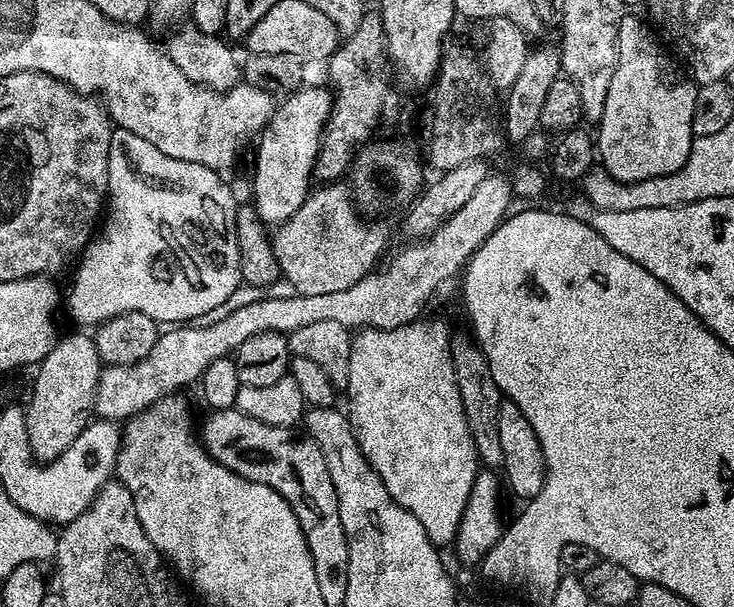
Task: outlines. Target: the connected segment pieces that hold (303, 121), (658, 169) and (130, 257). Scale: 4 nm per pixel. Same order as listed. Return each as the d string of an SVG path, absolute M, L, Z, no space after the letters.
M302 86L275 105L268 126L260 133L256 169L252 172L252 198L257 213L268 226L284 224L302 206L314 184L320 137L332 112L332 94L327 87Z
M632 14L620 19L620 53L606 94L606 110L598 121L600 136L598 132L595 137L599 163L624 178L677 172L686 162L694 139L692 119L697 85L672 65L673 57L656 45L648 33L649 25L645 24Z
M116 128L108 155L106 215L102 227L79 257L72 289L66 292L66 308L68 304L73 318L80 324L99 326L118 314L141 312L157 322L192 322L195 316L222 307L242 281L235 236L238 200L220 176L223 175L217 169L170 158L146 138Z

